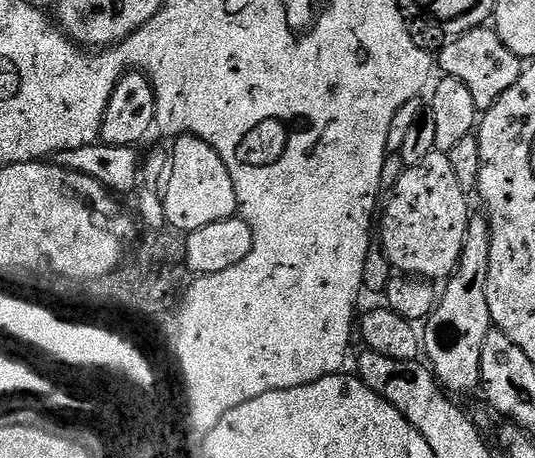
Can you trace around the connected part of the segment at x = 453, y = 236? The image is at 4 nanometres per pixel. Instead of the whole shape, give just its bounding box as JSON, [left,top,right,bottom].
[380,151,472,283]

